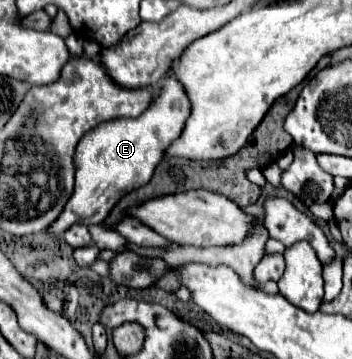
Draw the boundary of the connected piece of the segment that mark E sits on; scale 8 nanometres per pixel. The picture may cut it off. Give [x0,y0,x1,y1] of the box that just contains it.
[47,73,191,235]

